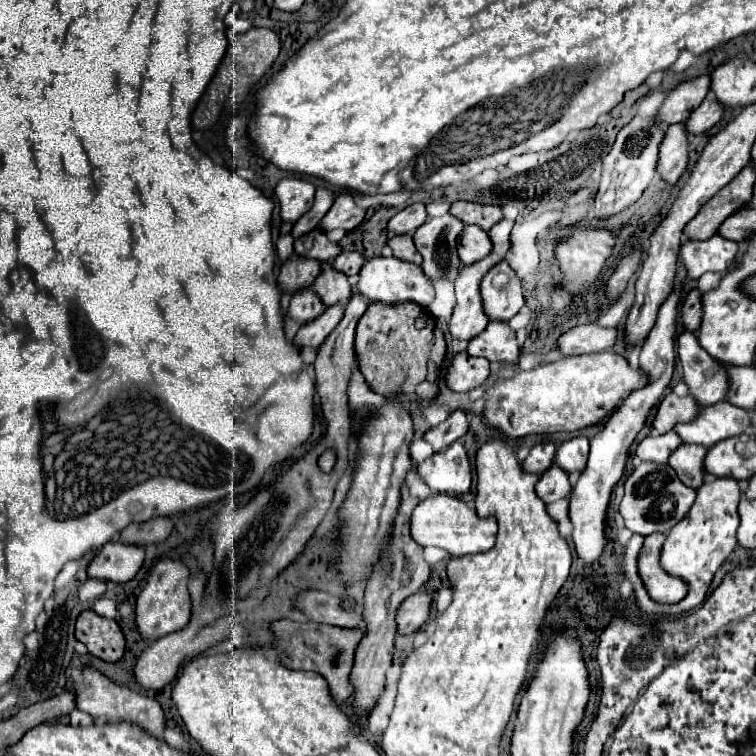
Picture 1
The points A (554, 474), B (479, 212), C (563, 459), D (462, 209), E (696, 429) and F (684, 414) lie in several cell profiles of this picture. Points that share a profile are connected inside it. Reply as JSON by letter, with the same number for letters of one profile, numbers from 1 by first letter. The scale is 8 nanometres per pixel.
{"A":1,"B":2,"C":3,"D":2,"E":4,"F":5}

